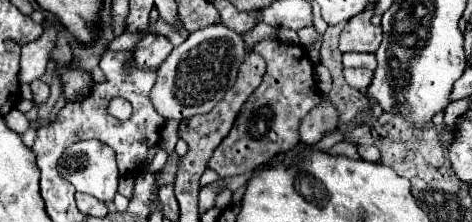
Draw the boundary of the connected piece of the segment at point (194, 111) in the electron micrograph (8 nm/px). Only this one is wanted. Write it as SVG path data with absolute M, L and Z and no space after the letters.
M222 23L206 27L188 35L188 39L172 49L172 53L162 63L156 85L150 91L150 101L154 109L168 119L188 119L200 113L212 111L212 107L222 99L222 95L234 85L238 67L248 49L242 43L242 35L224 27Z

